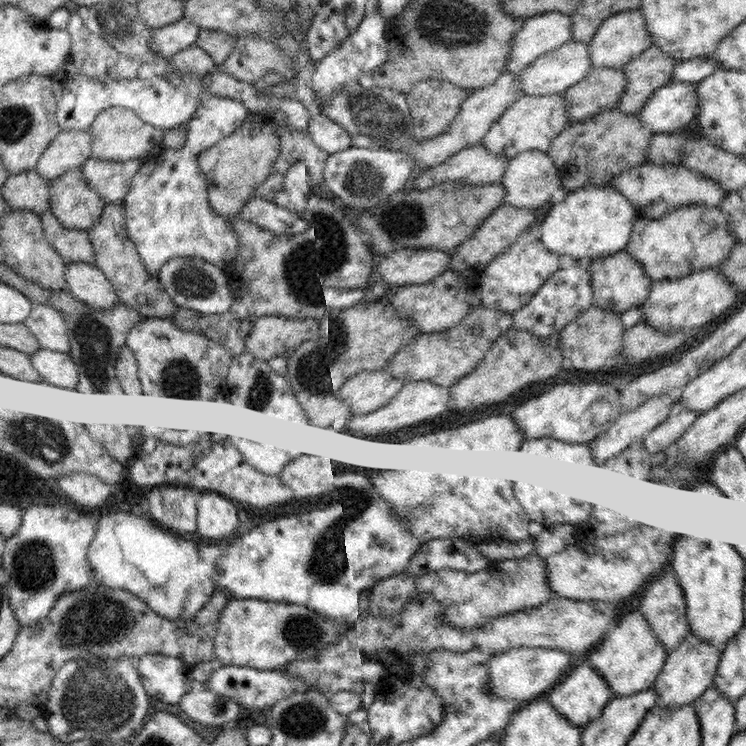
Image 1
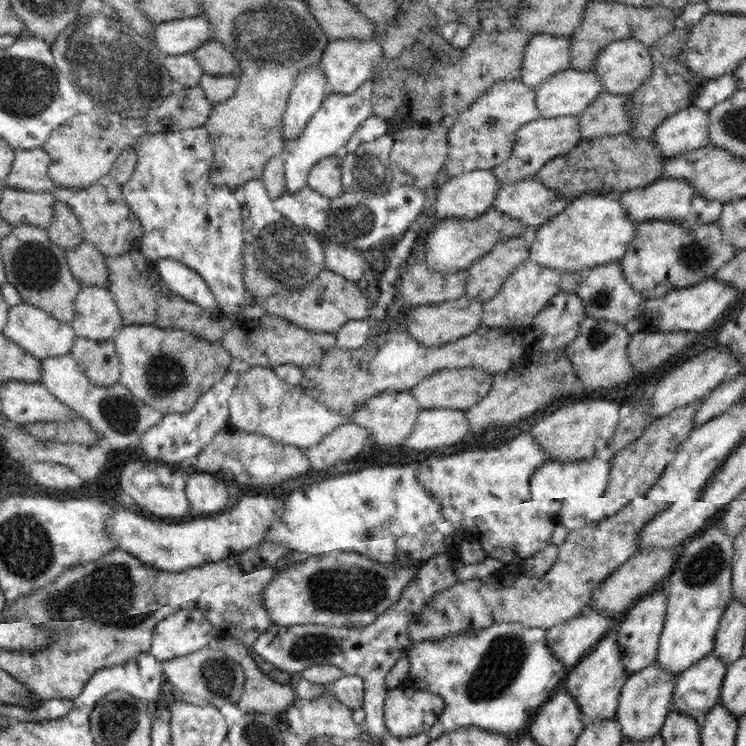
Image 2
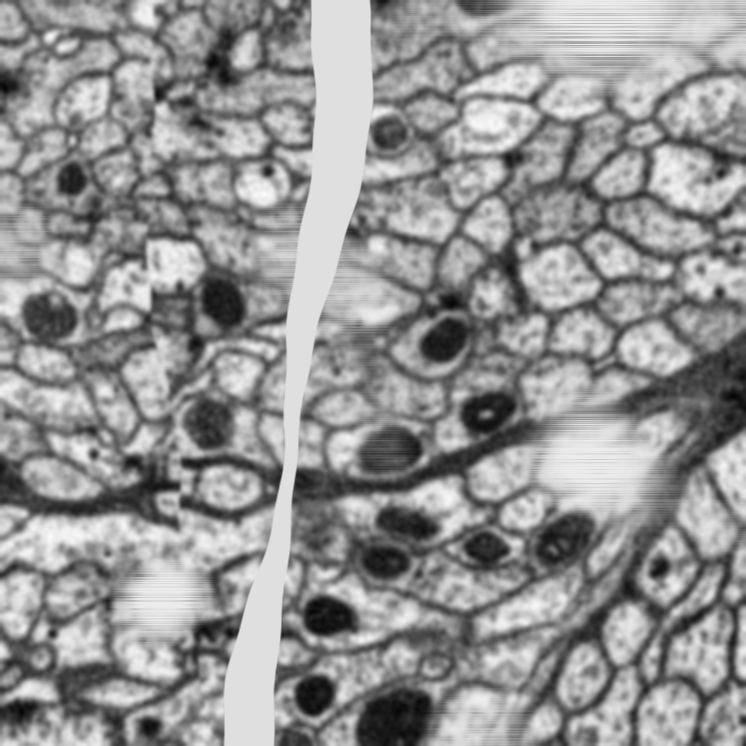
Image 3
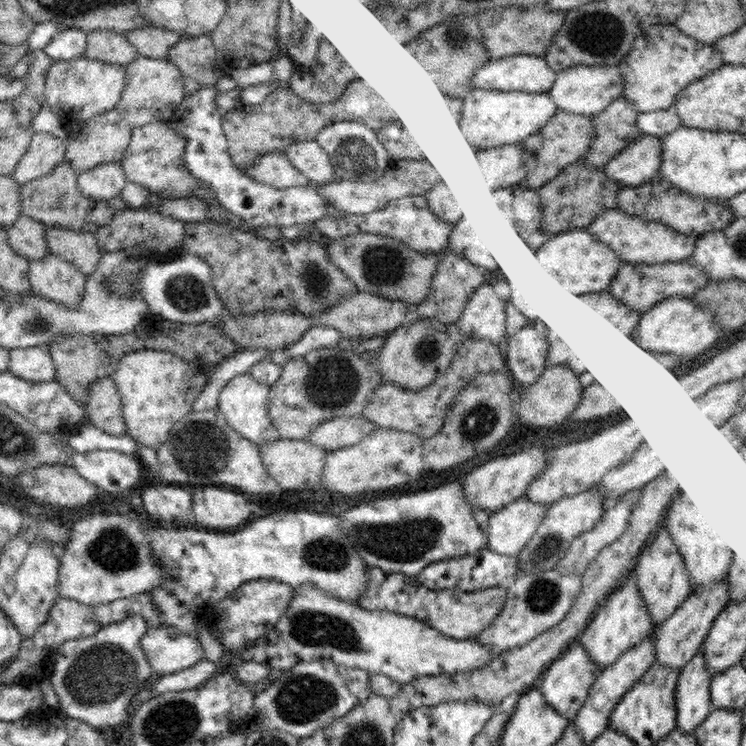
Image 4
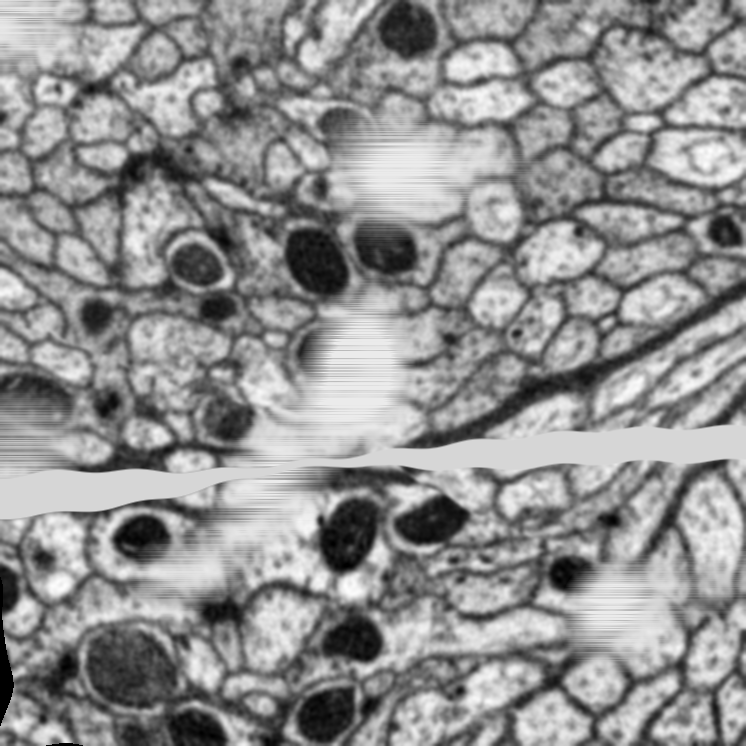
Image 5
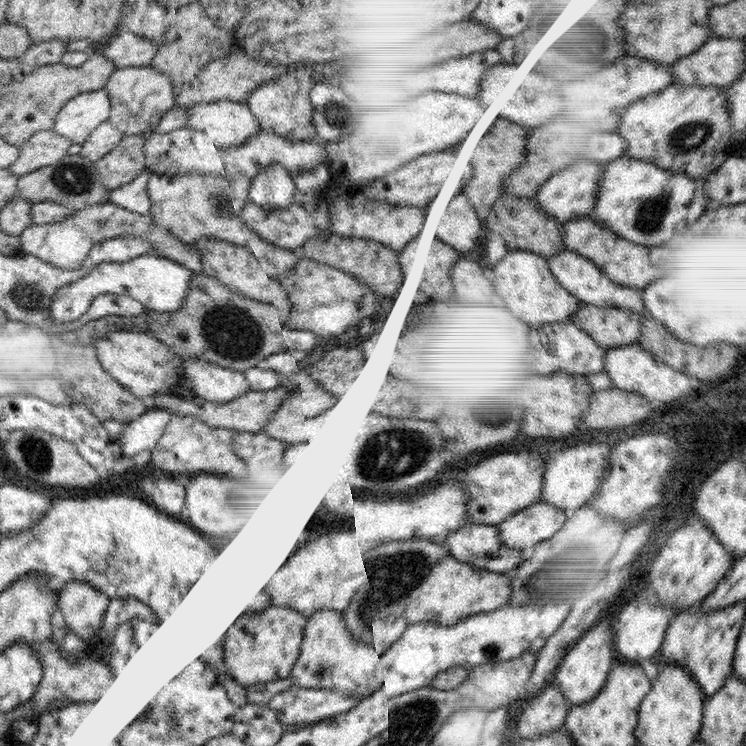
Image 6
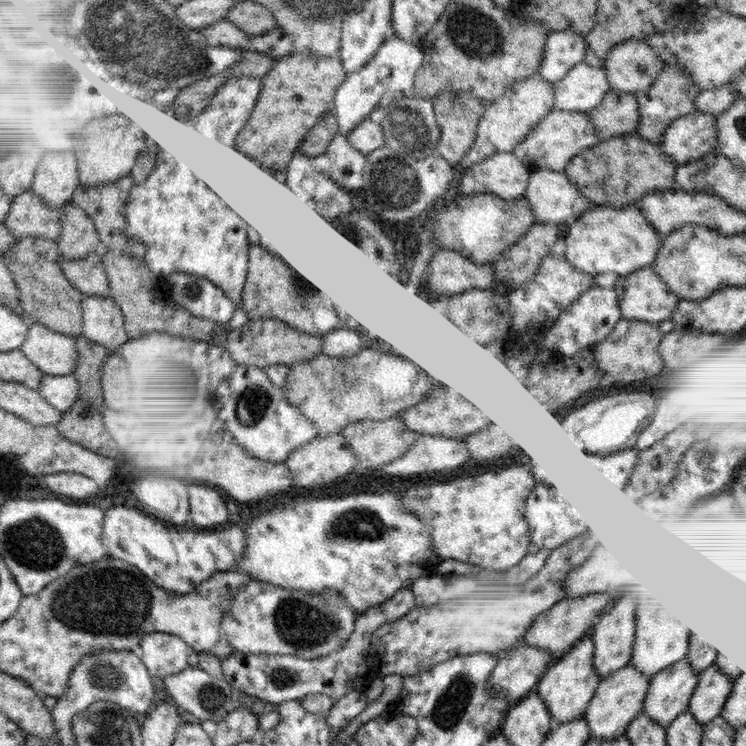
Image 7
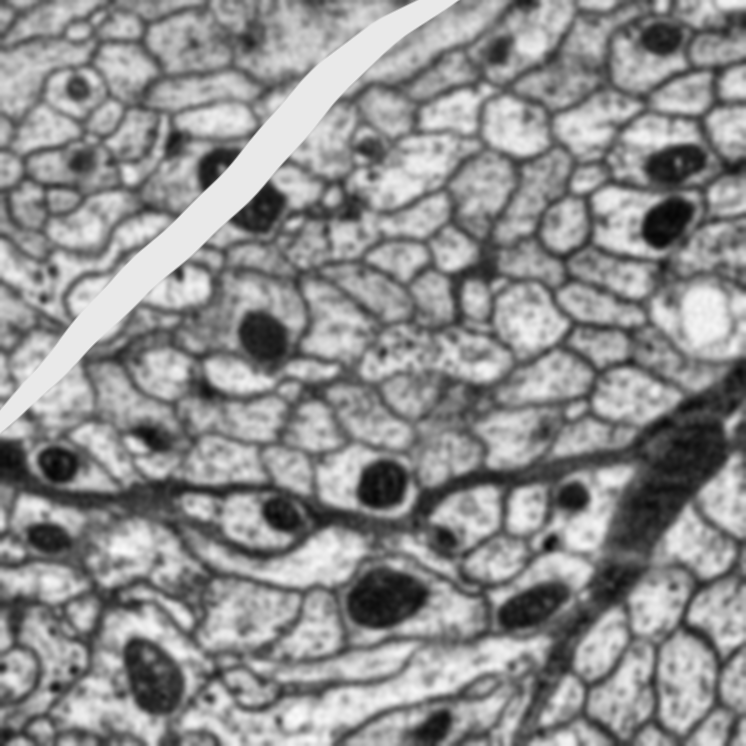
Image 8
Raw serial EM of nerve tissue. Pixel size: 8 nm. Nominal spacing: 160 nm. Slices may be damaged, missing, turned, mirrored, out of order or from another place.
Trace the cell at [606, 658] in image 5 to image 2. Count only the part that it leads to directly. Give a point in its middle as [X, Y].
[558, 723]

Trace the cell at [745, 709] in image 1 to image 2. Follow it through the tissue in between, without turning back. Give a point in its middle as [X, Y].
[718, 734]

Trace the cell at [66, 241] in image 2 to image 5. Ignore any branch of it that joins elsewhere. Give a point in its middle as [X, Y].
[74, 185]

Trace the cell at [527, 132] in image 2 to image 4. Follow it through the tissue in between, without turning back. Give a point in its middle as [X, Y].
[504, 166]

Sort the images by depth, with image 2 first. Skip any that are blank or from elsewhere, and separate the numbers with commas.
2, 7, 1, 5, 4, 3, 6, 8

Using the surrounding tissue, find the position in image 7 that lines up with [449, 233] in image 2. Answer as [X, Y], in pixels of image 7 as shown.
[489, 212]

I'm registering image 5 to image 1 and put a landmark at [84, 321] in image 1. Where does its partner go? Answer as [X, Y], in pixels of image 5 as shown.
[82, 306]

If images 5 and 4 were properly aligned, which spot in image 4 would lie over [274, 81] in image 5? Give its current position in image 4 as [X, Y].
[281, 104]

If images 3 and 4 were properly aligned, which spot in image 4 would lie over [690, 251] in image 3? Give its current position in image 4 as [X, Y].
[694, 245]

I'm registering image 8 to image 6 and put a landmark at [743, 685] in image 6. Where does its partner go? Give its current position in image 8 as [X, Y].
[743, 676]

